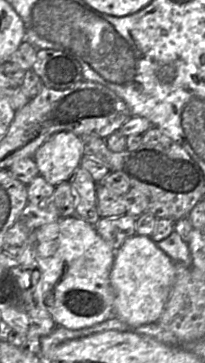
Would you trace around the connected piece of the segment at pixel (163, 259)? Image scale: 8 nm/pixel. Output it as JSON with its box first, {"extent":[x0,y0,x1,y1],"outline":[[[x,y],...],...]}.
{"extent":[110,234,175,327],"outline":[[[135,234],[116,250],[110,281],[114,292],[114,316],[137,327],[157,322],[175,282],[175,263],[149,236]]]}

